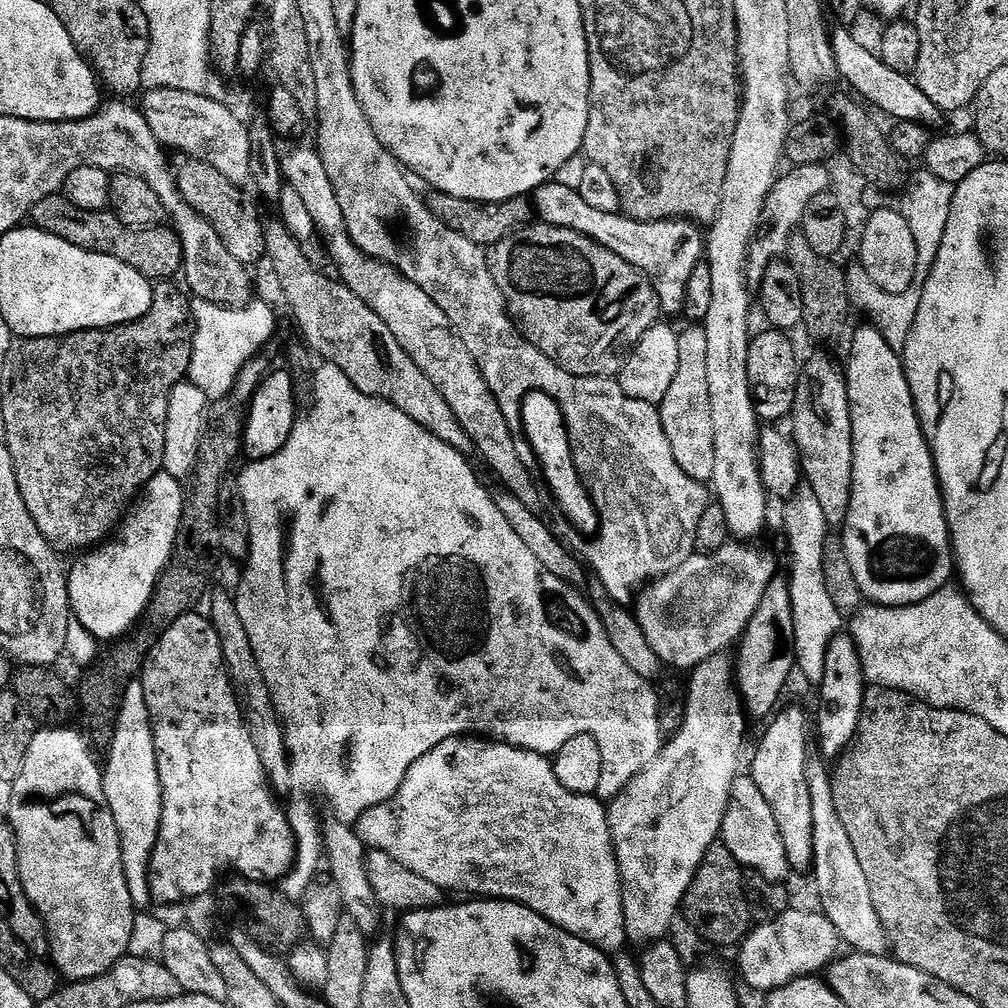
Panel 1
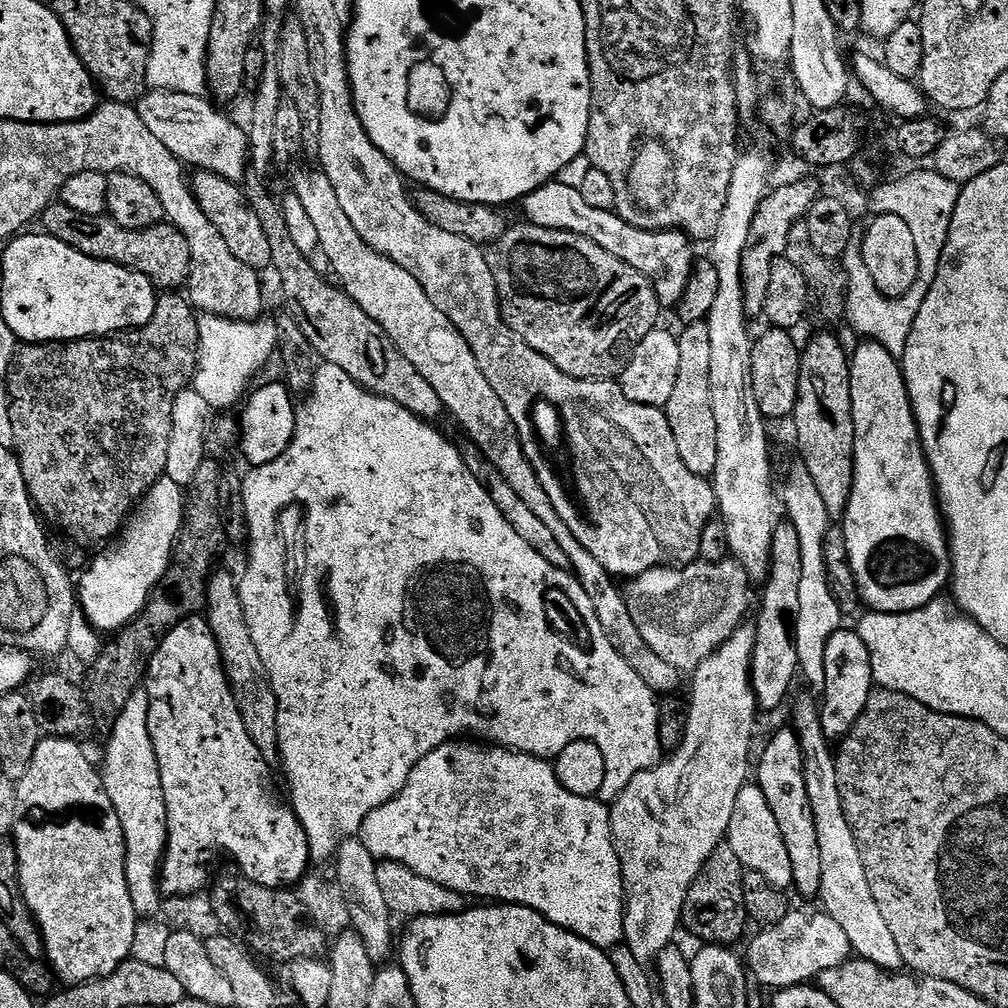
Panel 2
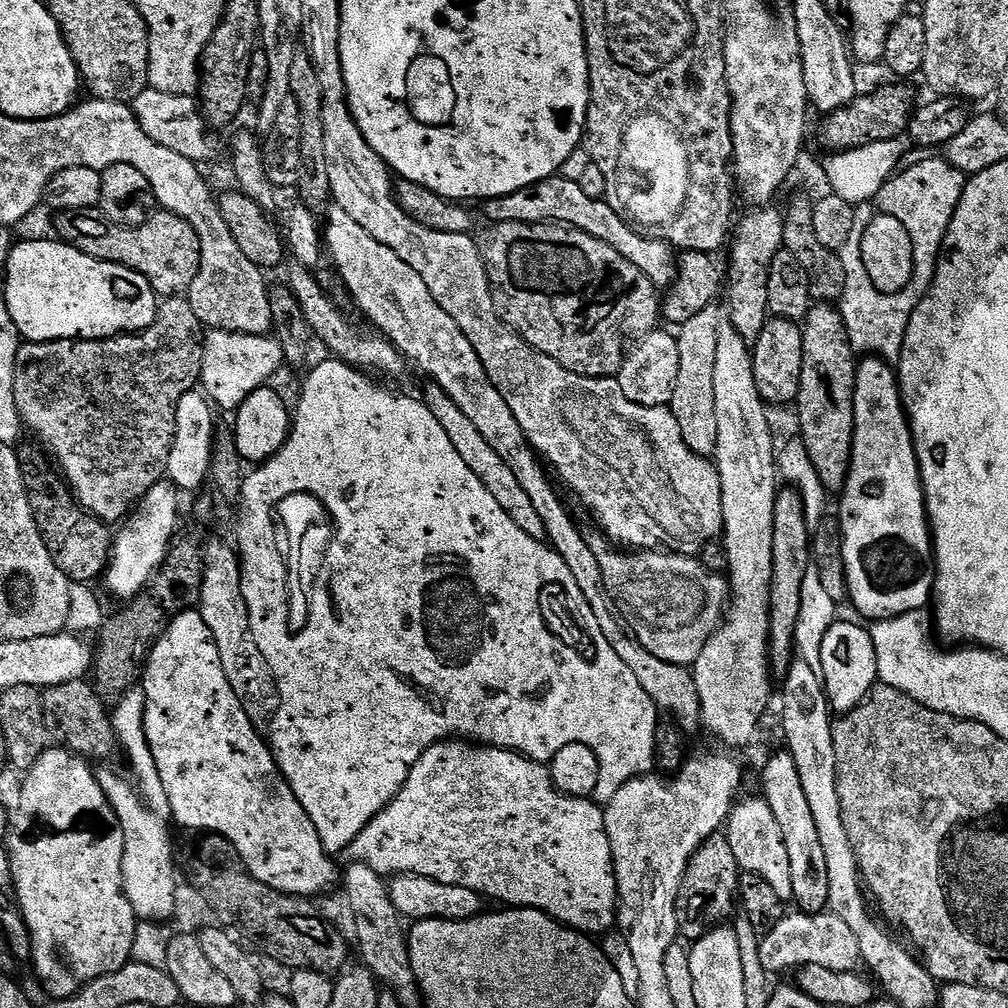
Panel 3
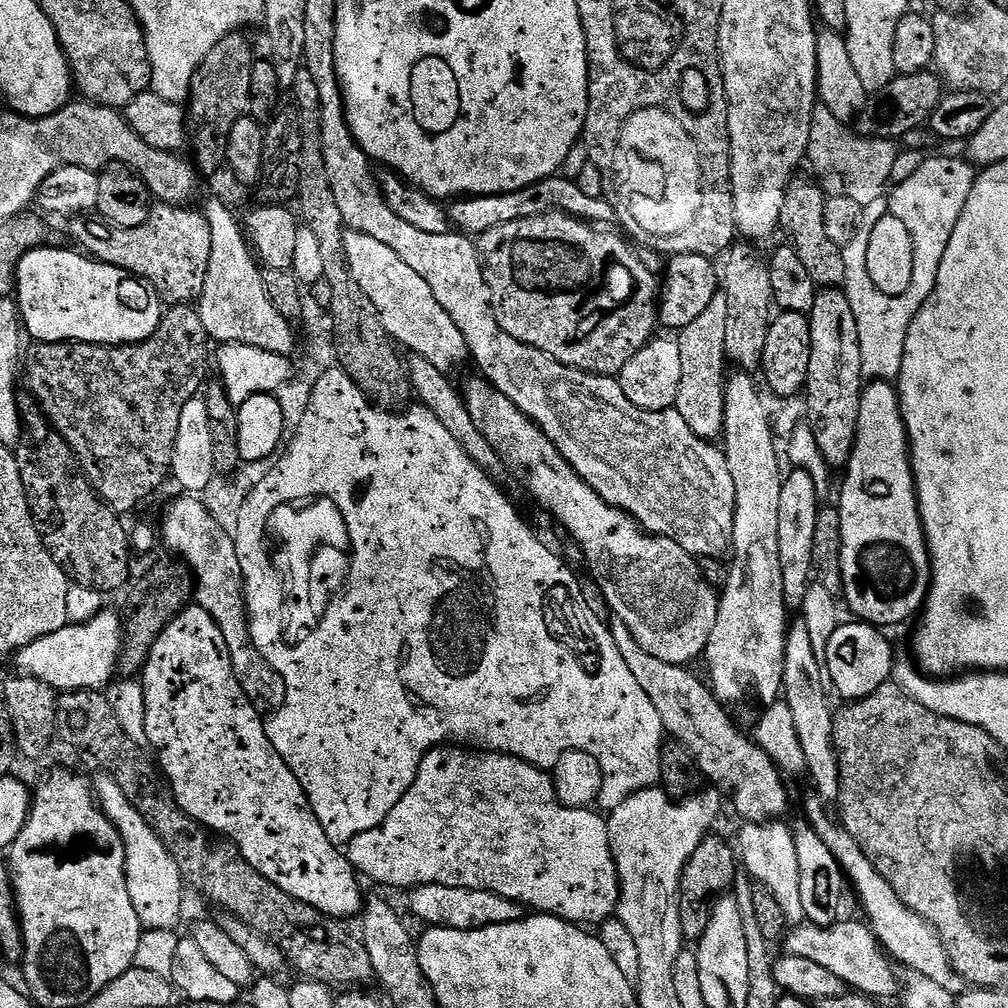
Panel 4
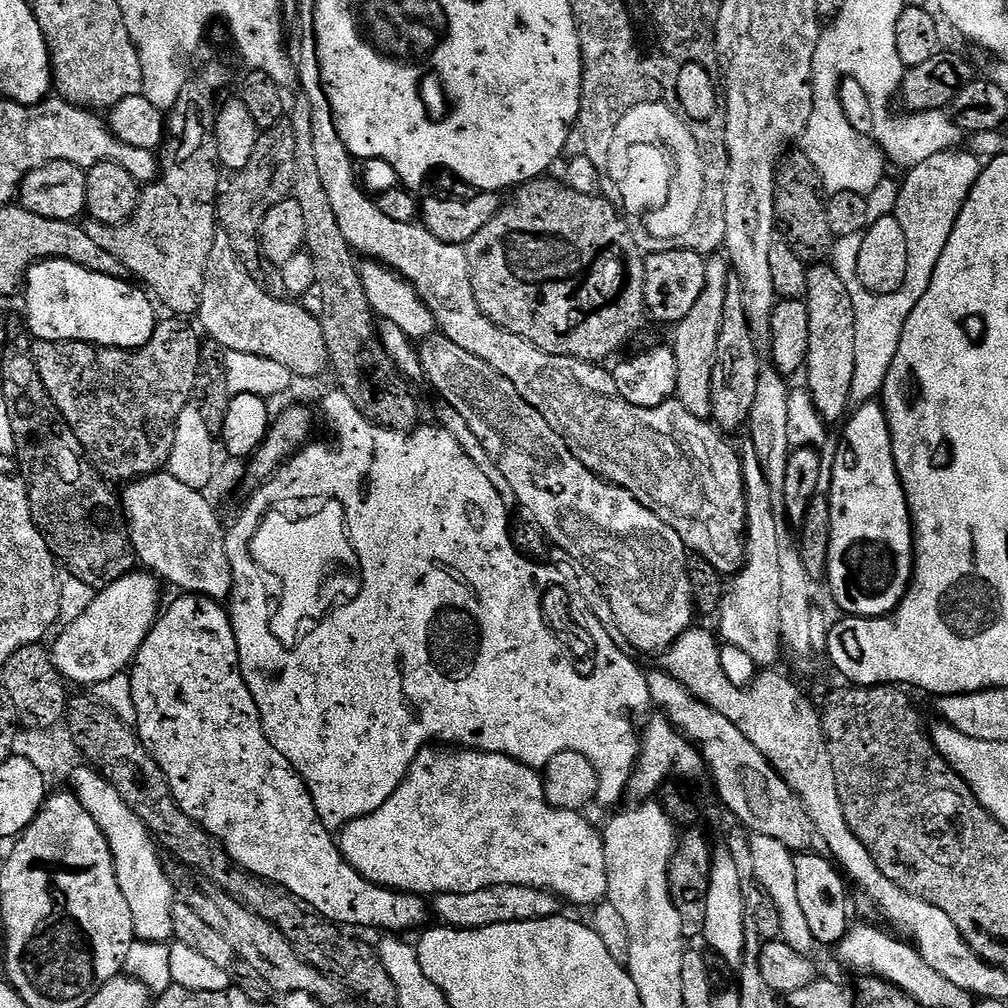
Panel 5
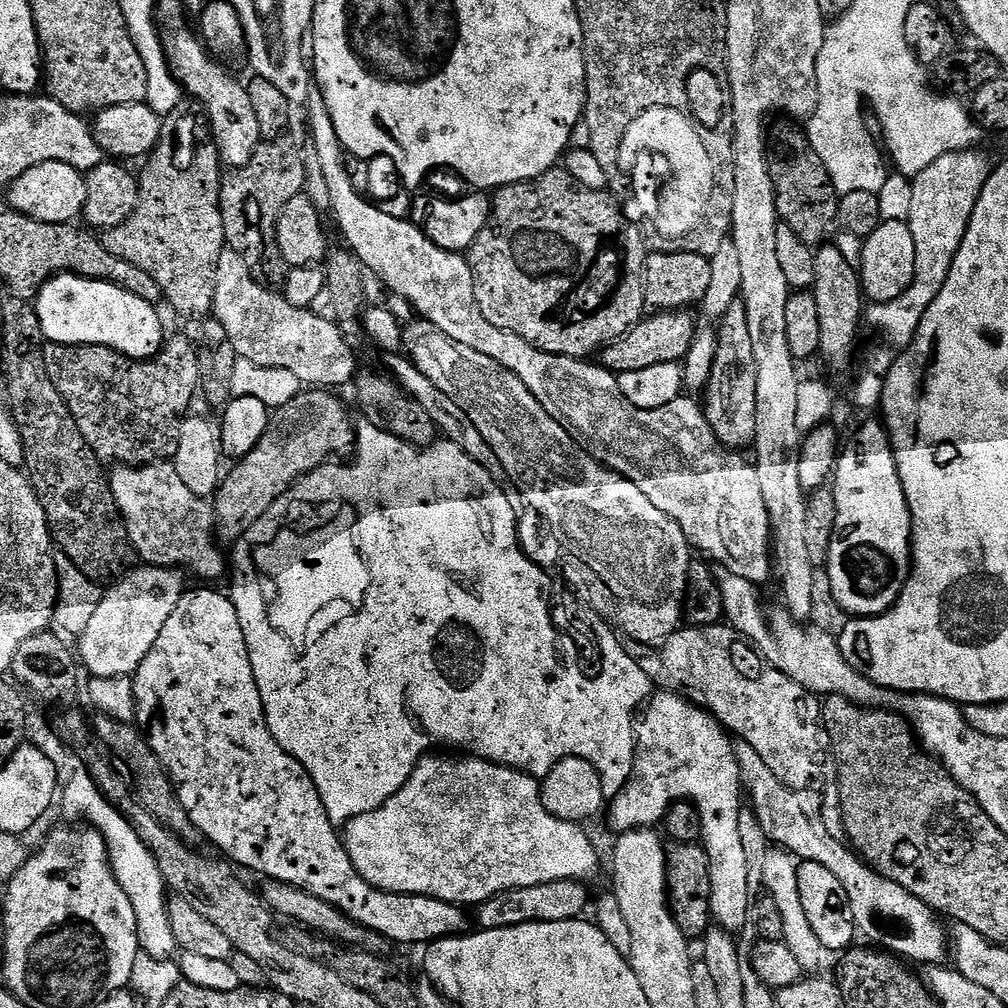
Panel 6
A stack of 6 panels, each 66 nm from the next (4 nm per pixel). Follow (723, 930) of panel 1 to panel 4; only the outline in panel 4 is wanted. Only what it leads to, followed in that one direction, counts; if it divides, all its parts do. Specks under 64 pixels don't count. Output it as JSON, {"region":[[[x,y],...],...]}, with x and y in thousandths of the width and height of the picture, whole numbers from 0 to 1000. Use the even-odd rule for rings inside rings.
{"region":[[[710,828],[699,829],[681,855],[675,872],[675,918],[679,932],[683,935],[693,935],[698,930],[698,924],[706,910],[707,897],[725,882],[722,880],[730,873],[731,842],[727,838],[725,841],[716,830]]]}

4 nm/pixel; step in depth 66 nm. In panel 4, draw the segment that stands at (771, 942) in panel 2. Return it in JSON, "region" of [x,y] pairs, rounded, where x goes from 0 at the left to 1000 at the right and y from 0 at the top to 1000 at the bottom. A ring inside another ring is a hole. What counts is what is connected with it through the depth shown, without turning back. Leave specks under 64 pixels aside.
{"region":[[[839,913],[829,914],[828,917],[819,920],[803,917],[787,920],[779,930],[779,943],[786,948],[803,950],[812,958],[818,959],[823,966],[830,967],[840,979],[856,987],[872,991],[888,985],[890,987],[893,973],[891,974],[883,960],[884,951],[865,922],[858,916]]]}

